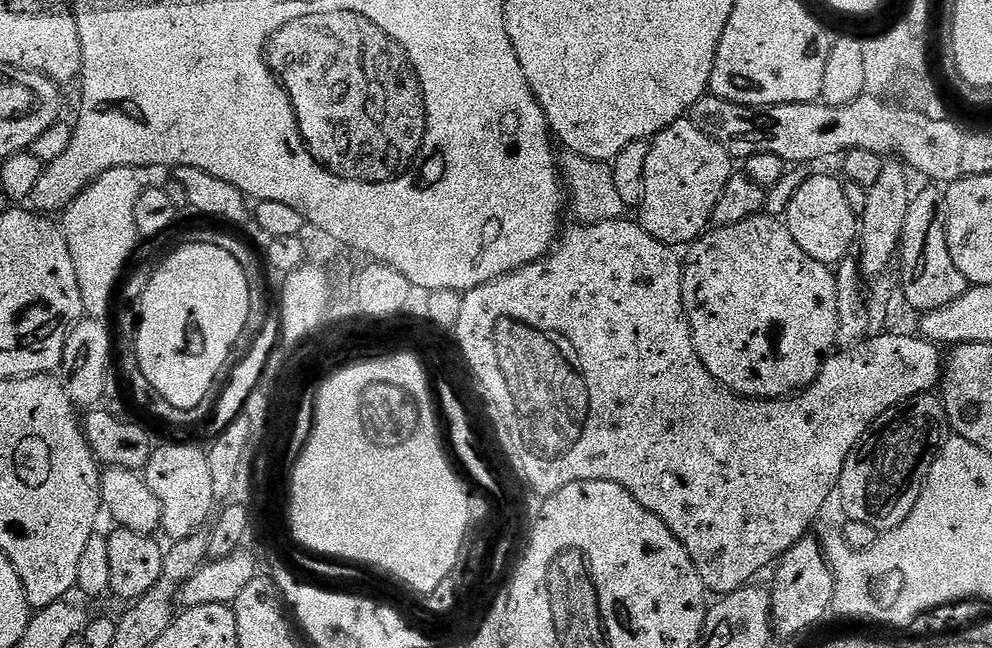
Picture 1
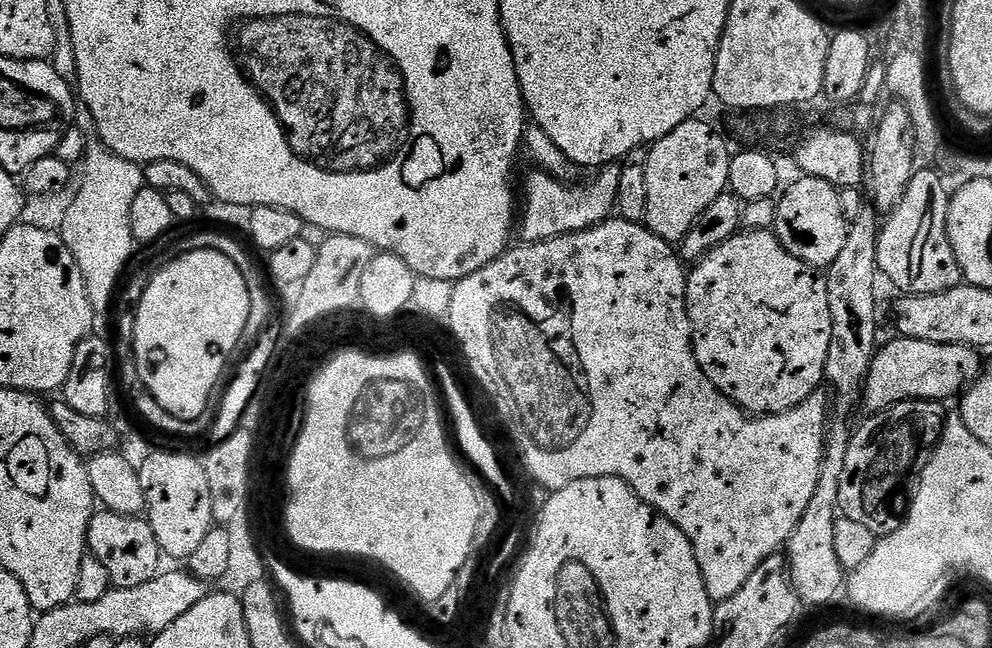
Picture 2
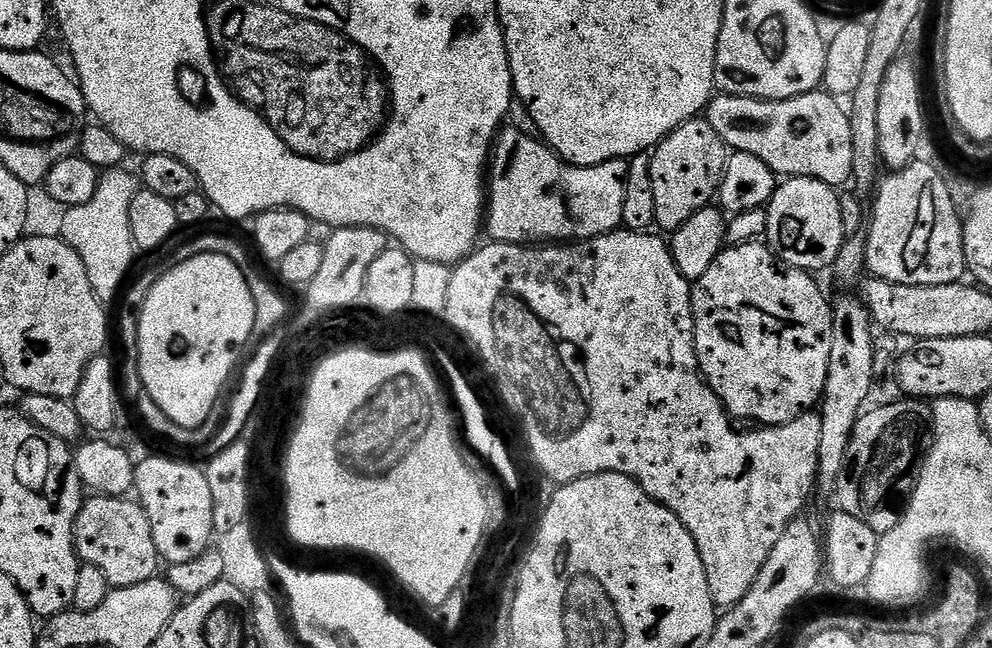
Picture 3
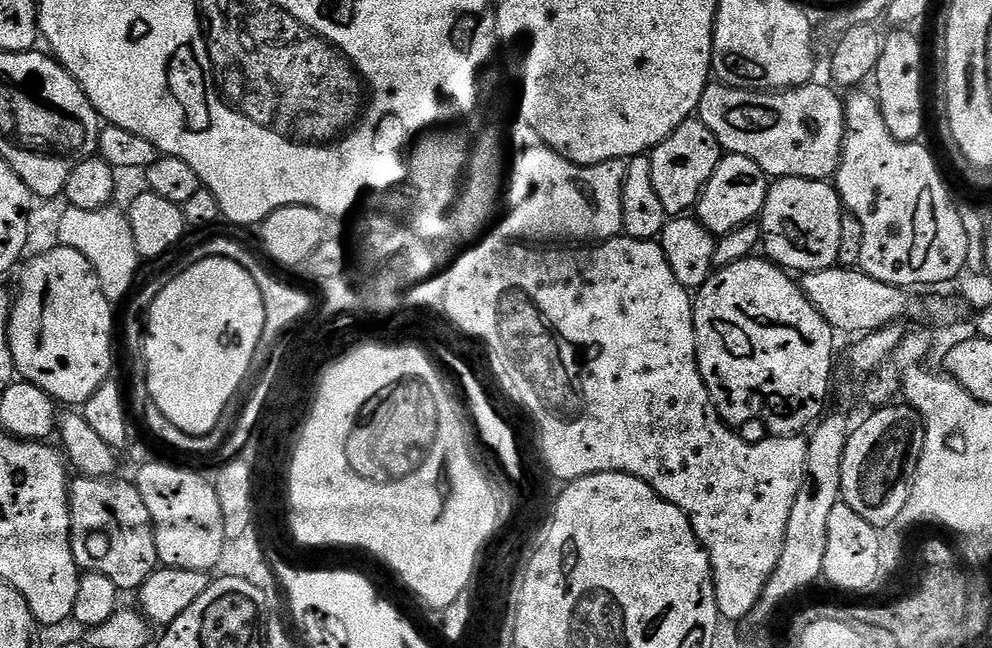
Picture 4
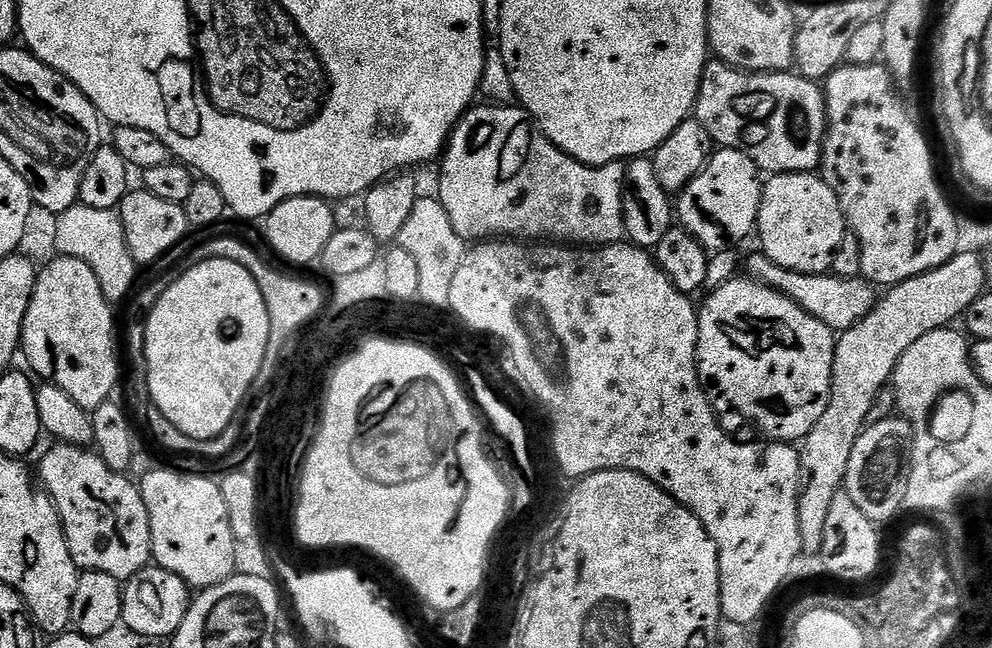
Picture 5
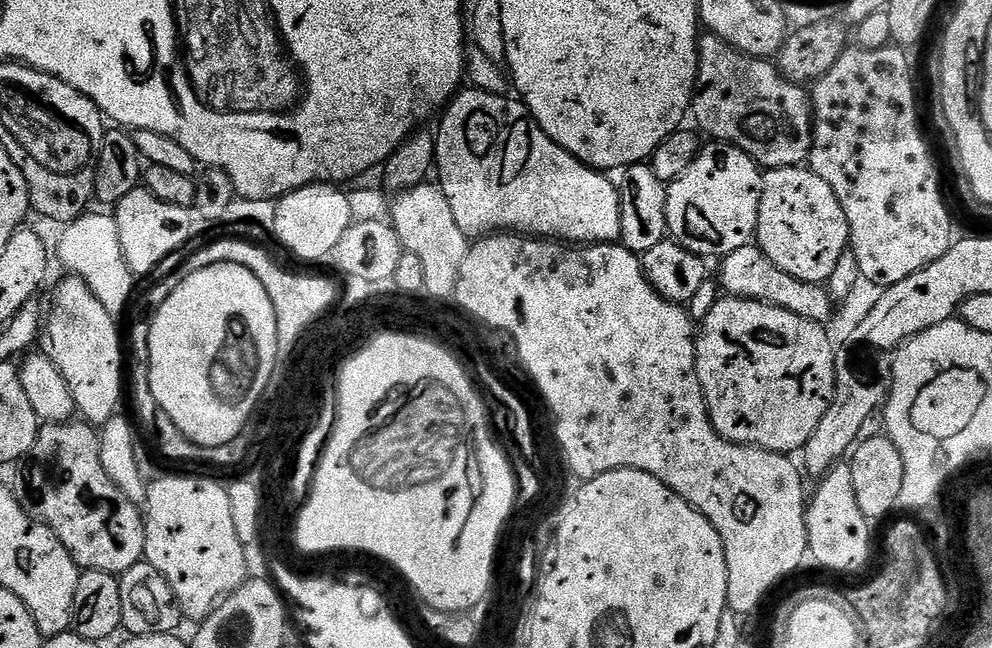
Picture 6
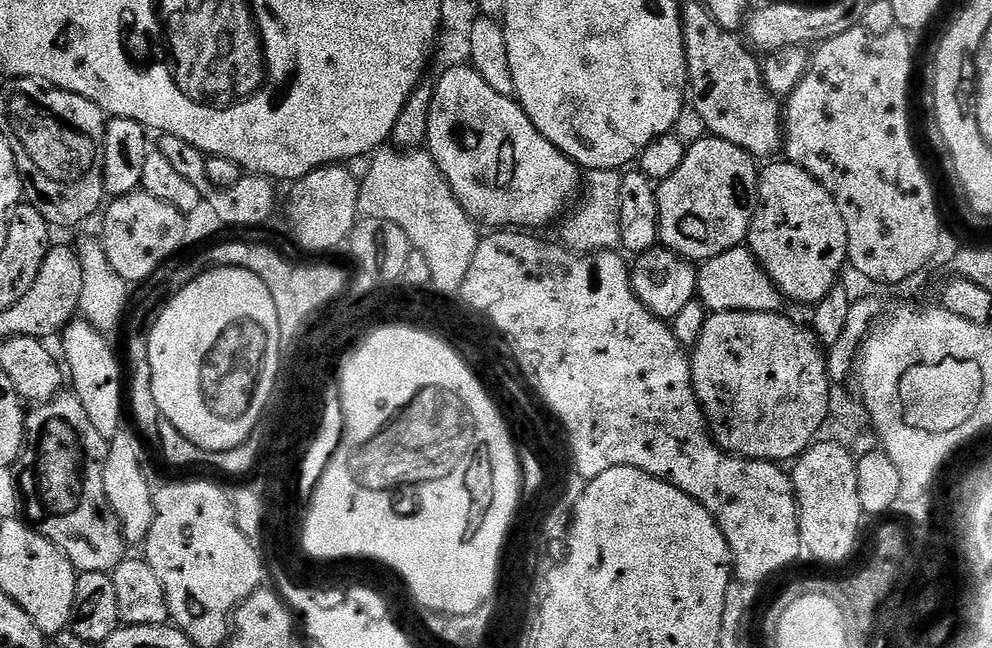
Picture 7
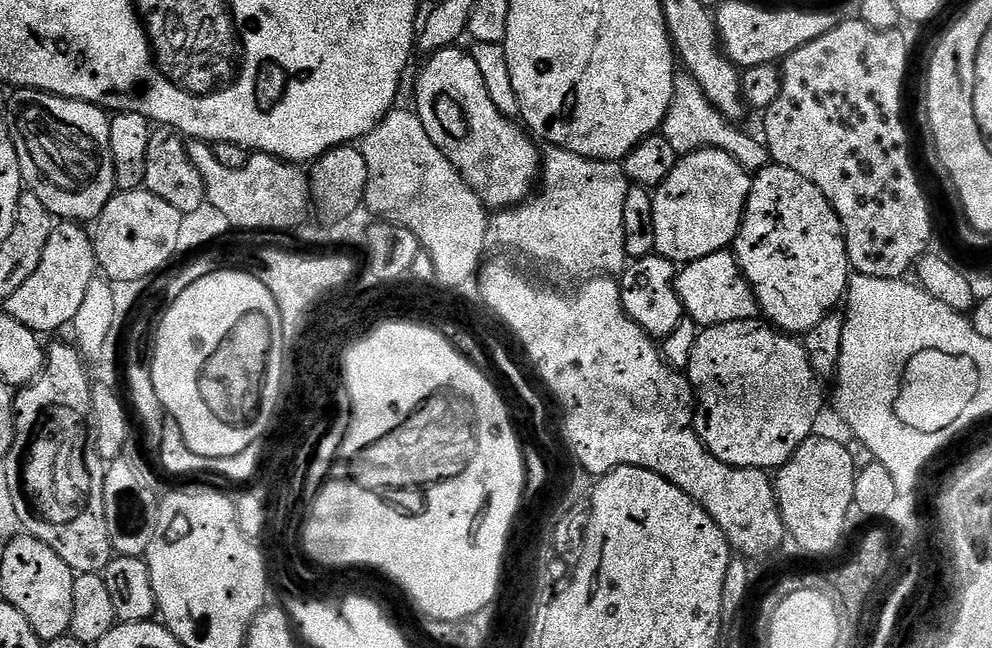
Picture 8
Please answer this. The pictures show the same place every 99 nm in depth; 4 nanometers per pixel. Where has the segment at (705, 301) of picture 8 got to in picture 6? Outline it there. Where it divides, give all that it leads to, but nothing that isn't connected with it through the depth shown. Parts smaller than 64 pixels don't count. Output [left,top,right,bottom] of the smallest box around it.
[718,243,834,324]

